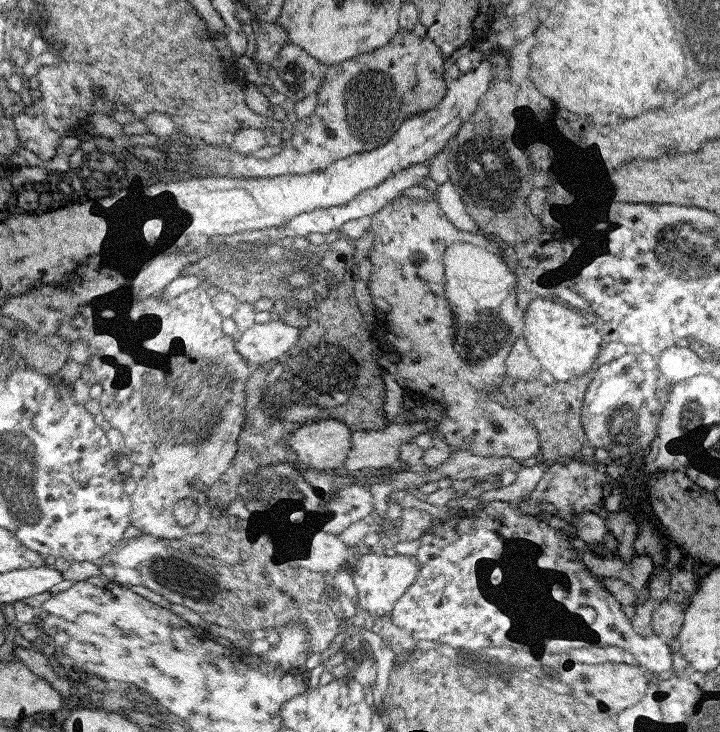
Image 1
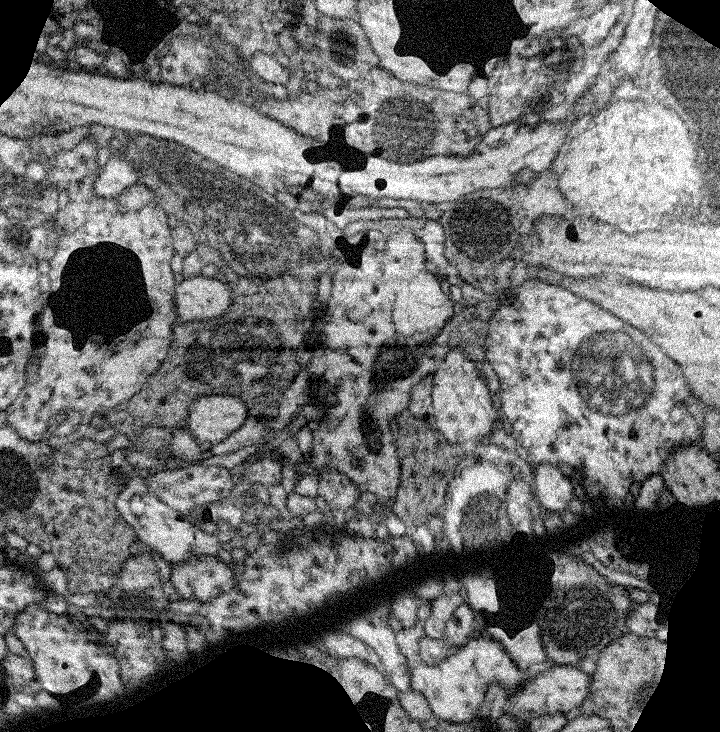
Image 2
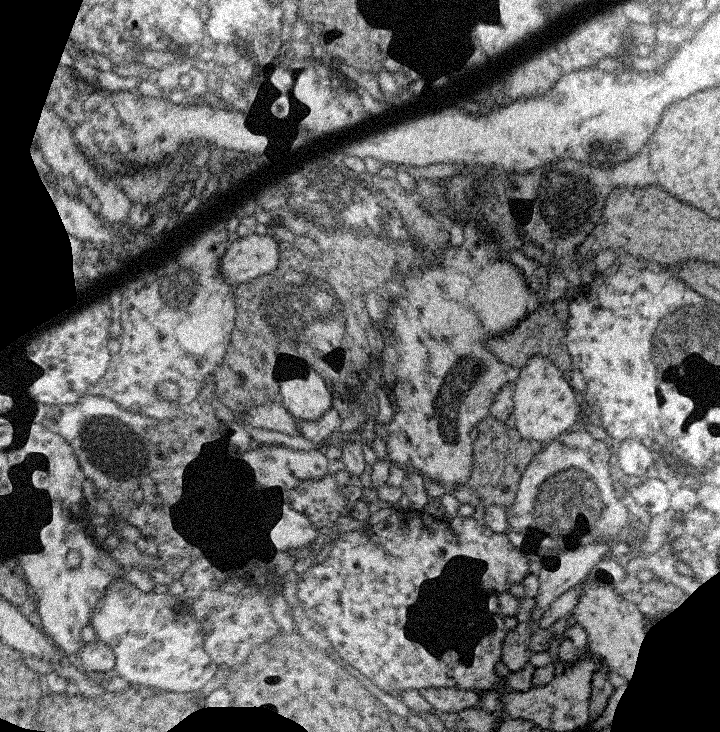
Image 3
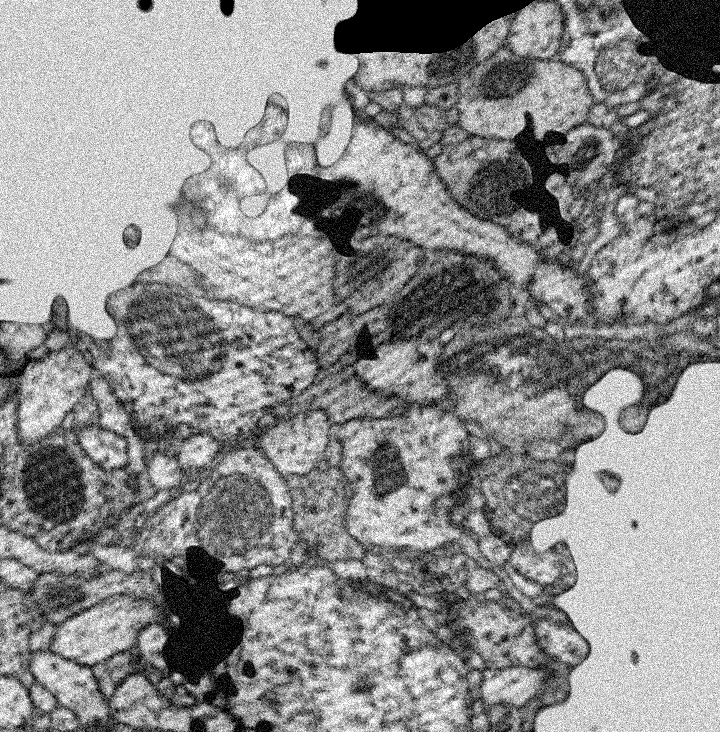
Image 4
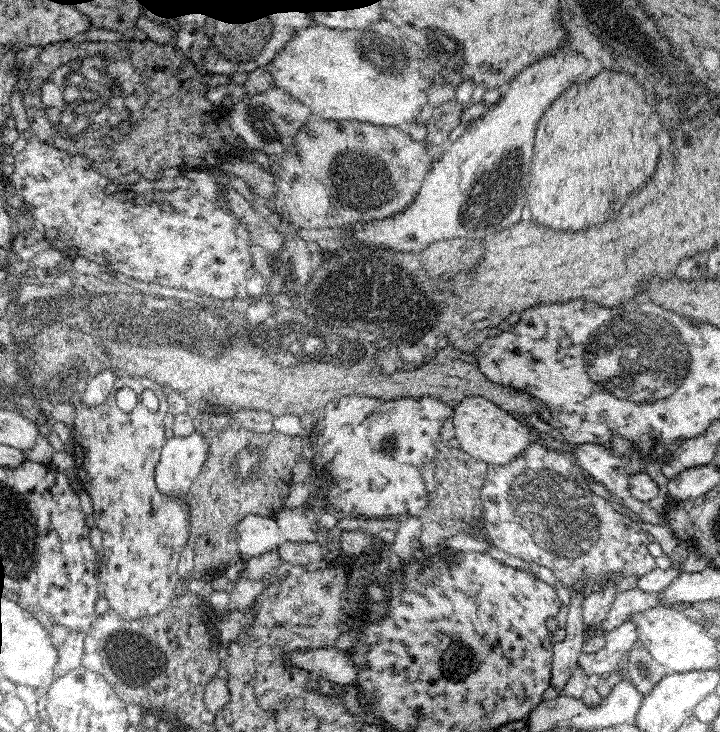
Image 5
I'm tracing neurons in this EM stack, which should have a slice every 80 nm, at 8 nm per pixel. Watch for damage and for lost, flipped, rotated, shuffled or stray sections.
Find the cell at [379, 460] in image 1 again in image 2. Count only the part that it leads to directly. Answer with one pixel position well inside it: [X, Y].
[254, 430]

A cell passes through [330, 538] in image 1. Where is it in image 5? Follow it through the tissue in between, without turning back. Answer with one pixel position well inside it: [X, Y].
[332, 665]

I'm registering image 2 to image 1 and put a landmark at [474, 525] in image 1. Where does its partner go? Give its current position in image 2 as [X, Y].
[315, 559]

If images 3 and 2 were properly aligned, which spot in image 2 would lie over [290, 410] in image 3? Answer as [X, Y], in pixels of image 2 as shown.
[193, 434]

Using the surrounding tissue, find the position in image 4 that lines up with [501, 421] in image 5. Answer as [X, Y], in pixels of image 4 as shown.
[283, 433]

